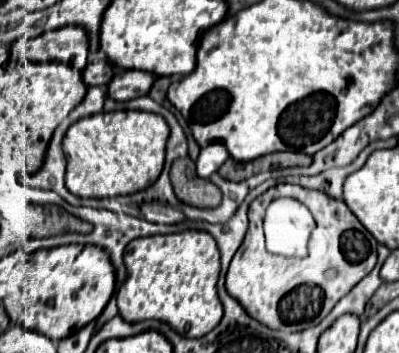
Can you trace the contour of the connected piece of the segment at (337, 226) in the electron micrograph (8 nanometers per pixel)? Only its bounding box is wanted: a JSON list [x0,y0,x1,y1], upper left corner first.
[227,184,379,332]

